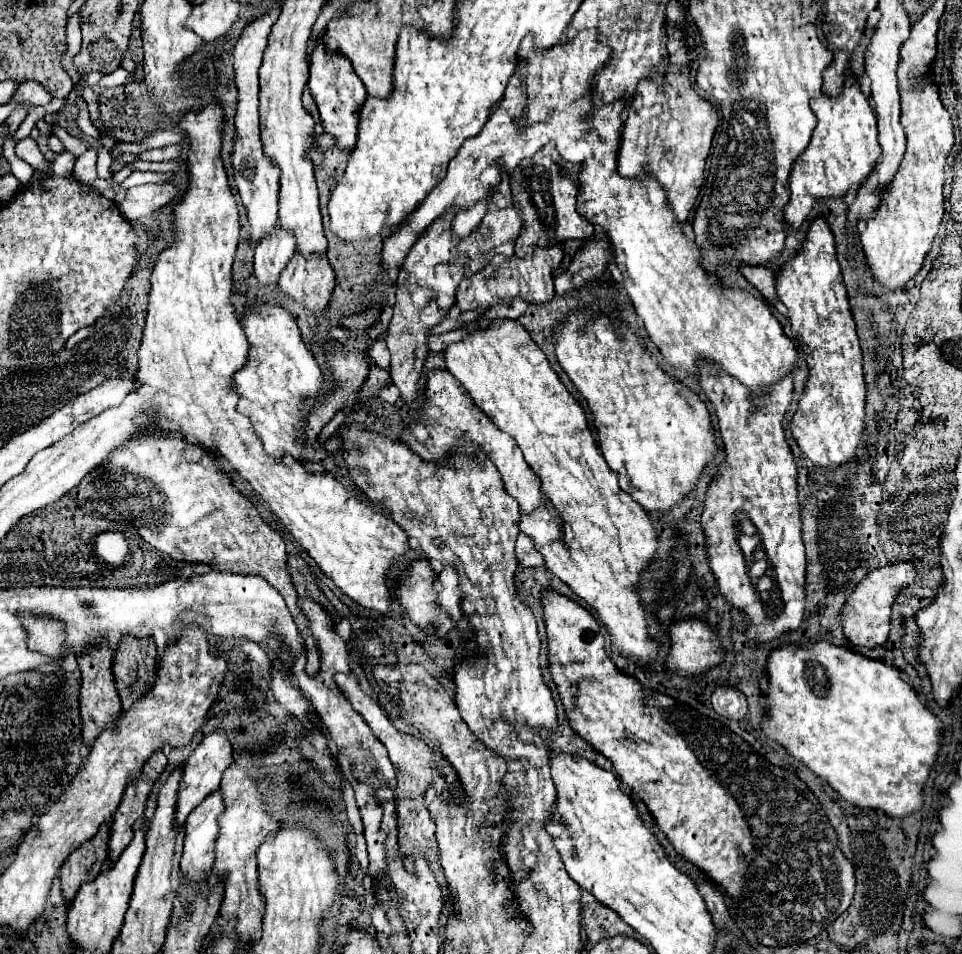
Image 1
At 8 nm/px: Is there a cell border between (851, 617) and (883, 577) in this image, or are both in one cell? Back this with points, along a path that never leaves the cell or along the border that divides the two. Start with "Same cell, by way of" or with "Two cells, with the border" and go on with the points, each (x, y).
Same cell, by way of (860, 618), (870, 598)

